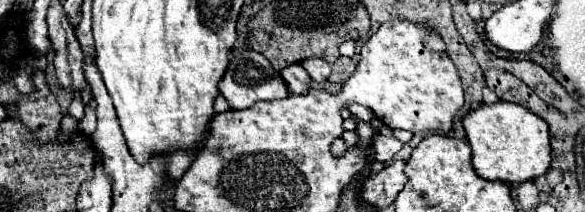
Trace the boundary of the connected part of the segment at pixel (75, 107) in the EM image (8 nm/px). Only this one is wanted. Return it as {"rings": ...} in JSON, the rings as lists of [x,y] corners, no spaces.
{"rings":[[[75,93],[75,97],[67,110],[67,114],[76,118],[78,121],[81,120],[84,116],[84,103],[80,93]]]}

